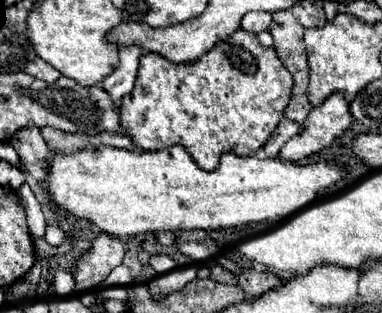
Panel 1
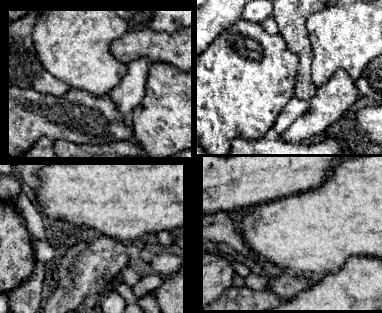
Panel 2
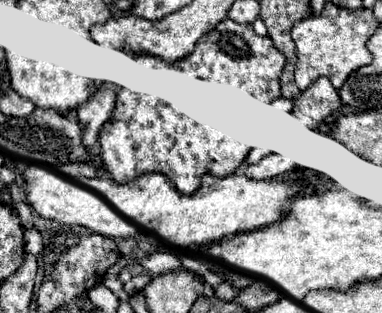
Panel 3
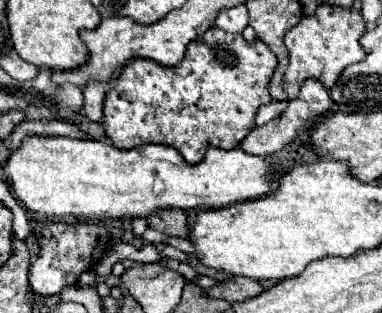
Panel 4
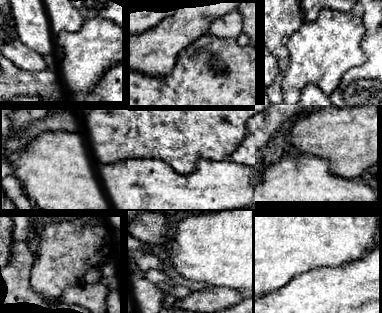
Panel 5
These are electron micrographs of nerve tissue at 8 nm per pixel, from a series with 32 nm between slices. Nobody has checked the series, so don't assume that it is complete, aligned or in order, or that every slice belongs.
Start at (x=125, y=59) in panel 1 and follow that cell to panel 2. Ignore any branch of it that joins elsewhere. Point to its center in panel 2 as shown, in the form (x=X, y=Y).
(x=129, y=95)

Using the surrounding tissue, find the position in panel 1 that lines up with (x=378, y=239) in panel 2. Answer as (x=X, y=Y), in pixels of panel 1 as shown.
(x=346, y=244)

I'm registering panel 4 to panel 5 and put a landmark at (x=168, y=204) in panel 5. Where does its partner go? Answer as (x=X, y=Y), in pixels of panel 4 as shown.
(x=178, y=193)

